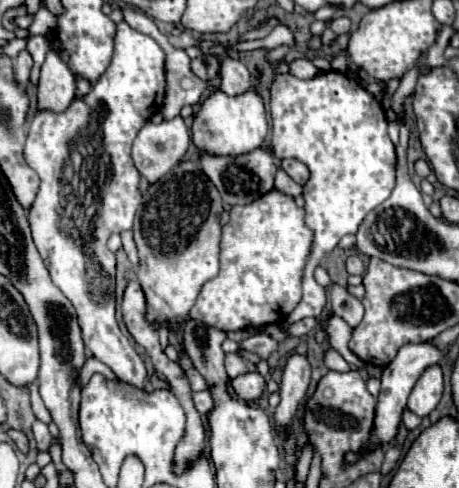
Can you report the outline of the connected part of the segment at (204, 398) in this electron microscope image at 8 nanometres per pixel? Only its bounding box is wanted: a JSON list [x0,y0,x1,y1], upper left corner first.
[194,390,214,414]

